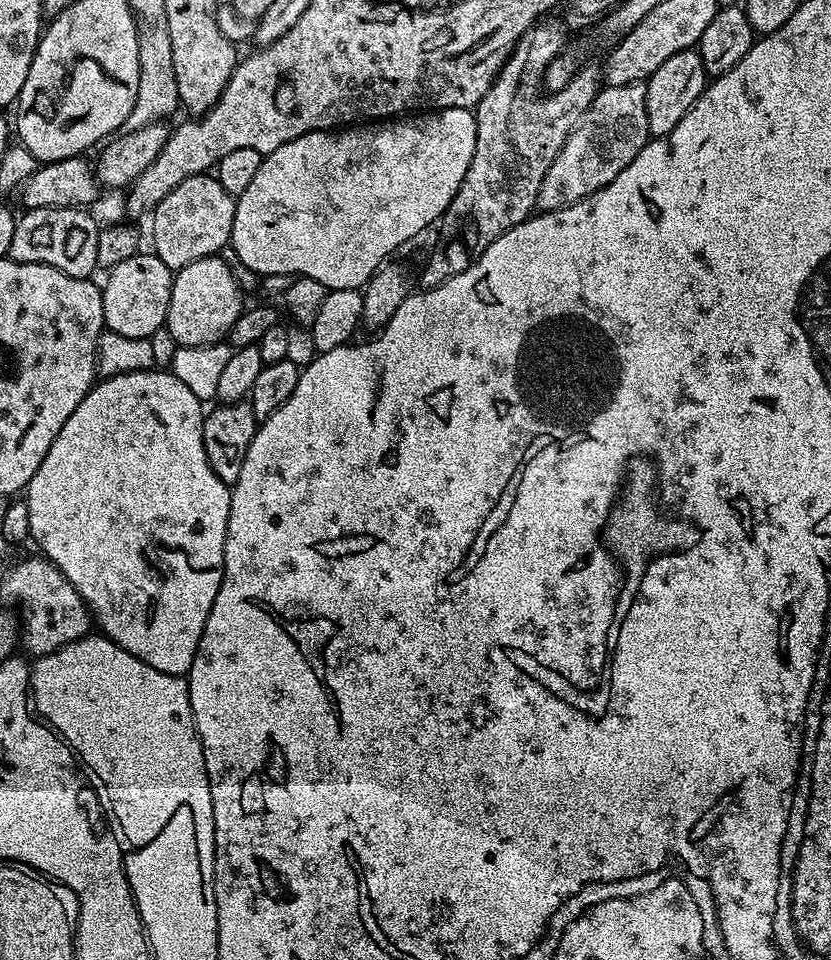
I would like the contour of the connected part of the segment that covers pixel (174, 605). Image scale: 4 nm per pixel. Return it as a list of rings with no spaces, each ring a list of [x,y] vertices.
[[[171,370],[156,371],[123,372],[101,379],[86,394],[86,398],[78,402],[78,410],[66,418],[66,426],[58,430],[58,438],[54,438],[54,446],[50,446],[46,458],[42,458],[38,474],[34,474],[28,483],[26,501],[29,508],[29,537],[33,541],[36,539],[37,546],[41,548],[39,551],[68,579],[70,586],[78,590],[103,635],[122,650],[134,654],[134,658],[146,662],[146,666],[154,666],[154,670],[162,670],[162,674],[187,677],[202,638],[202,630],[206,630],[206,618],[210,618],[210,606],[214,606],[214,598],[218,598],[224,577],[224,547],[232,489],[211,469],[206,446],[203,445],[205,405]]]

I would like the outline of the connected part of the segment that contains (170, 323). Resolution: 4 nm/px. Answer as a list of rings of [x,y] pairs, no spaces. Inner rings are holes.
[[[219,255],[190,262],[172,277],[166,332],[182,347],[219,344],[231,333],[234,322],[238,322],[241,312],[244,311],[246,301],[243,298],[245,299],[237,273]]]

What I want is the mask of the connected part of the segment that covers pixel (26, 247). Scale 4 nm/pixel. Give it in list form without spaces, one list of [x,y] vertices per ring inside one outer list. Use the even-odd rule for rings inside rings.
[[[29,208],[16,221],[8,256],[18,262],[54,266],[71,276],[85,278],[98,268],[98,238],[101,225],[83,208]]]

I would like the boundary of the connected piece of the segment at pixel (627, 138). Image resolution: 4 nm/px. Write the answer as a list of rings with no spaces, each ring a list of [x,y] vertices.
[[[647,83],[601,87],[594,98],[590,110],[578,122],[578,126],[566,138],[558,158],[554,158],[546,178],[542,180],[542,190],[538,192],[536,208],[540,212],[553,212],[570,206],[598,189],[610,186],[634,158],[648,145],[650,133],[646,122]]]

